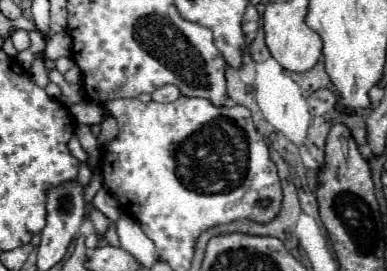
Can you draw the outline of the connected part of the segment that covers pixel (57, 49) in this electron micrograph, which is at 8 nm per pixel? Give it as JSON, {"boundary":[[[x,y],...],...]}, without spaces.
{"boundary":[[[52,34],[52,38],[46,44],[44,58],[56,62],[62,56],[70,56],[72,54],[70,48],[72,48],[72,38],[68,34]]]}

